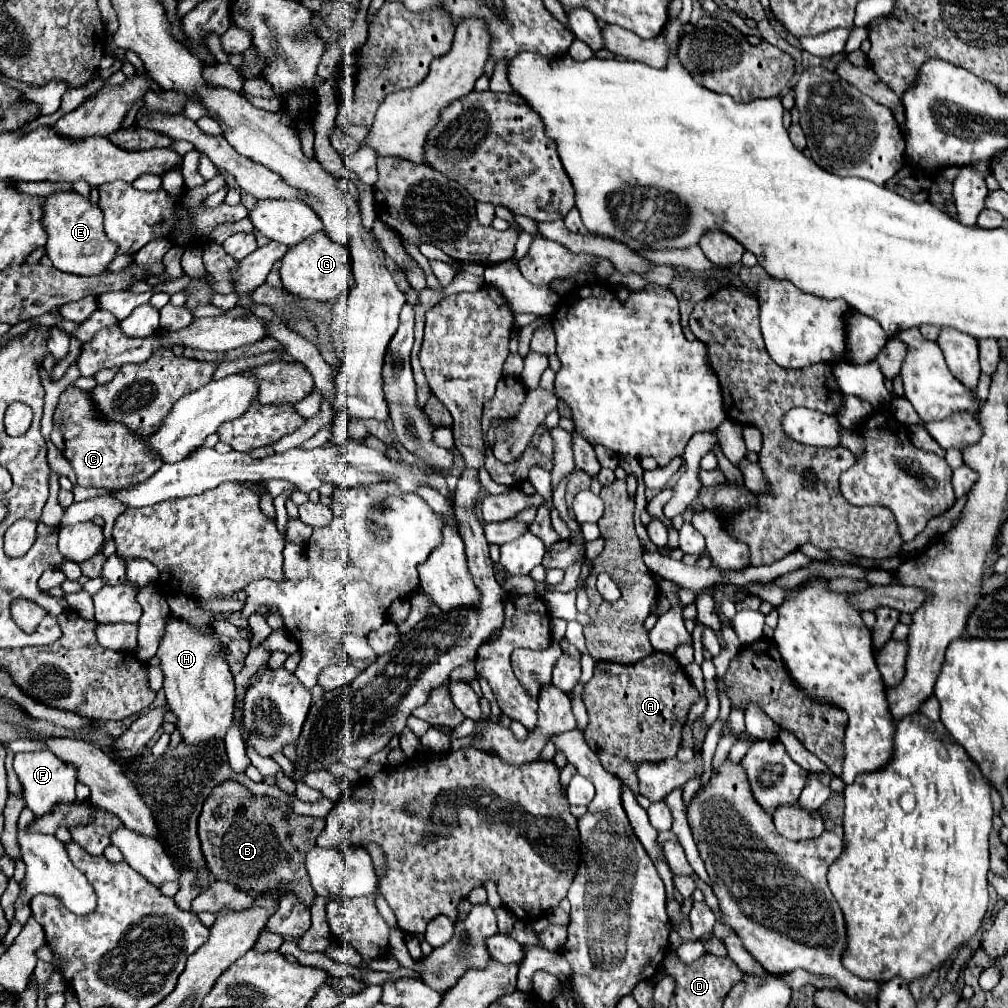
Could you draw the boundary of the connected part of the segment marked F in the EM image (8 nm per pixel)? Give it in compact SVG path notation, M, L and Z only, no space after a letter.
M50 750L42 752L20 752L14 758L14 770L22 784L22 796L26 806L36 816L50 814L60 804L72 804L74 802L74 784L76 784L76 770L64 762L60 762Z

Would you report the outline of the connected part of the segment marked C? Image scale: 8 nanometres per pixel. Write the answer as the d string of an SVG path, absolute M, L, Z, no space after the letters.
M70 384L58 398L58 406L54 410L54 424L60 428L64 436L64 456L70 462L72 470L76 472L78 486L92 486L92 488L124 488L124 484L136 484L152 476L160 466L160 456L148 450L148 436L138 436L126 424L102 418L102 412L96 408L90 392L84 392Z

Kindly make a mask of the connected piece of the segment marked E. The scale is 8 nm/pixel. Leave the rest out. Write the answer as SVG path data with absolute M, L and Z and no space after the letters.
M62 190L46 196L42 206L42 224L48 232L46 242L46 254L52 260L54 268L68 272L68 274L80 274L80 276L96 276L104 272L104 268L112 262L116 244L112 244L106 238L104 224L102 224L102 212L96 204L90 202L88 196L82 196L74 190Z

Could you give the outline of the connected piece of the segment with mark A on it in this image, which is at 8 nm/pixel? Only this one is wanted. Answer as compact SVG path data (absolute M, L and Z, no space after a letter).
M652 652L644 660L636 664L616 664L616 662L596 662L592 680L584 686L582 700L588 708L588 726L584 730L584 738L588 746L596 752L602 766L618 776L634 794L638 794L638 776L636 770L644 762L660 762L674 758L680 748L680 734L688 718L690 706L700 700L698 688L690 682L684 668L672 654Z

